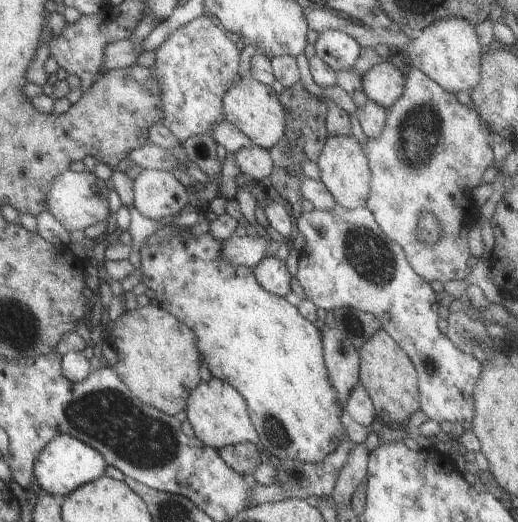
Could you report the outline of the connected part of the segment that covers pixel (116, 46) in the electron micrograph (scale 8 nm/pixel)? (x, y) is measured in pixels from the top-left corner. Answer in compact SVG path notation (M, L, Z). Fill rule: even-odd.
M132 38L124 40L114 40L108 42L104 46L104 62L102 62L101 74L108 72L108 70L116 70L116 68L126 68L132 66L138 59L141 53L144 52L144 40L136 42Z

